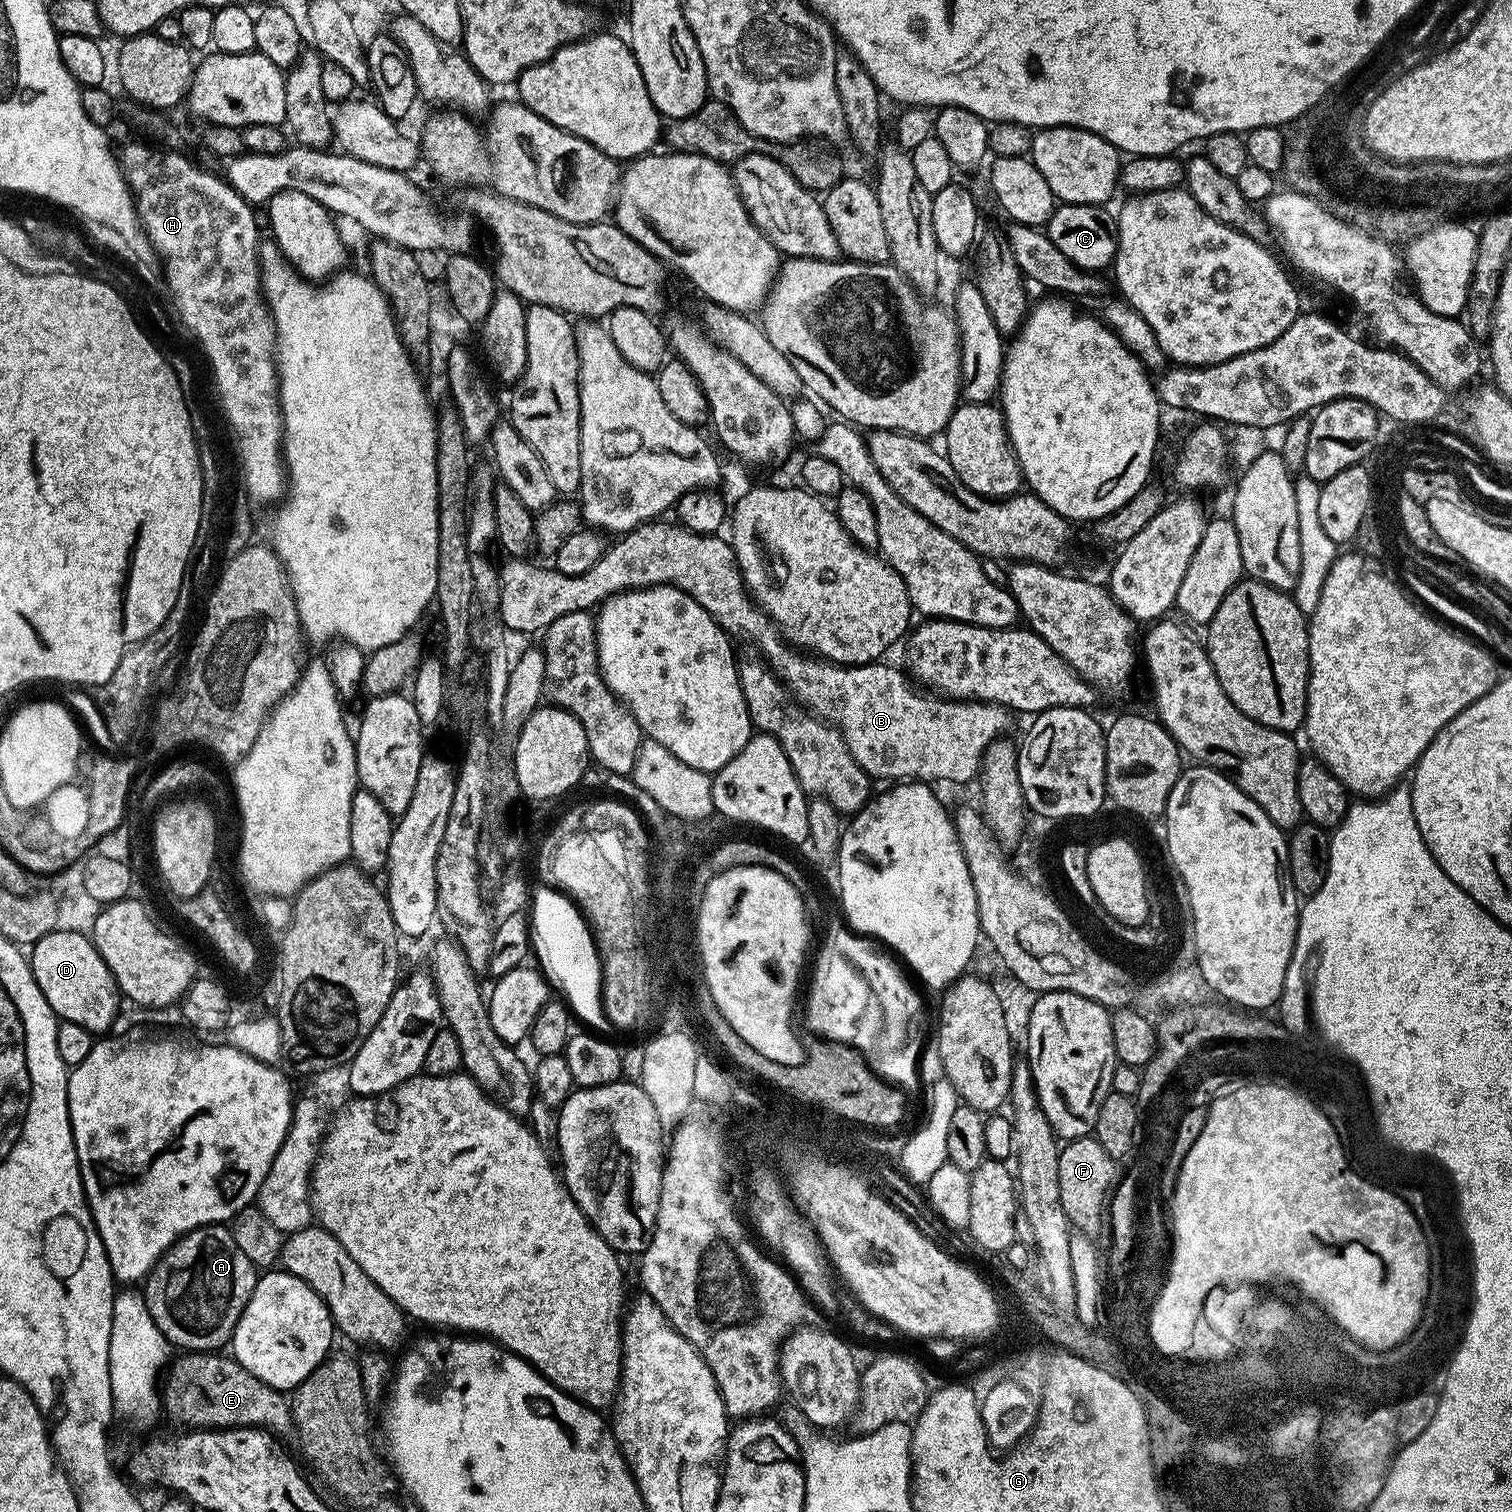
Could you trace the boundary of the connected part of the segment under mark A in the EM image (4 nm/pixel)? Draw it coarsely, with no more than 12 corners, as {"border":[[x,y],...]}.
{"border":[[224,1224],[164,1251],[142,1284],[169,1345],[227,1345],[258,1269]]}

